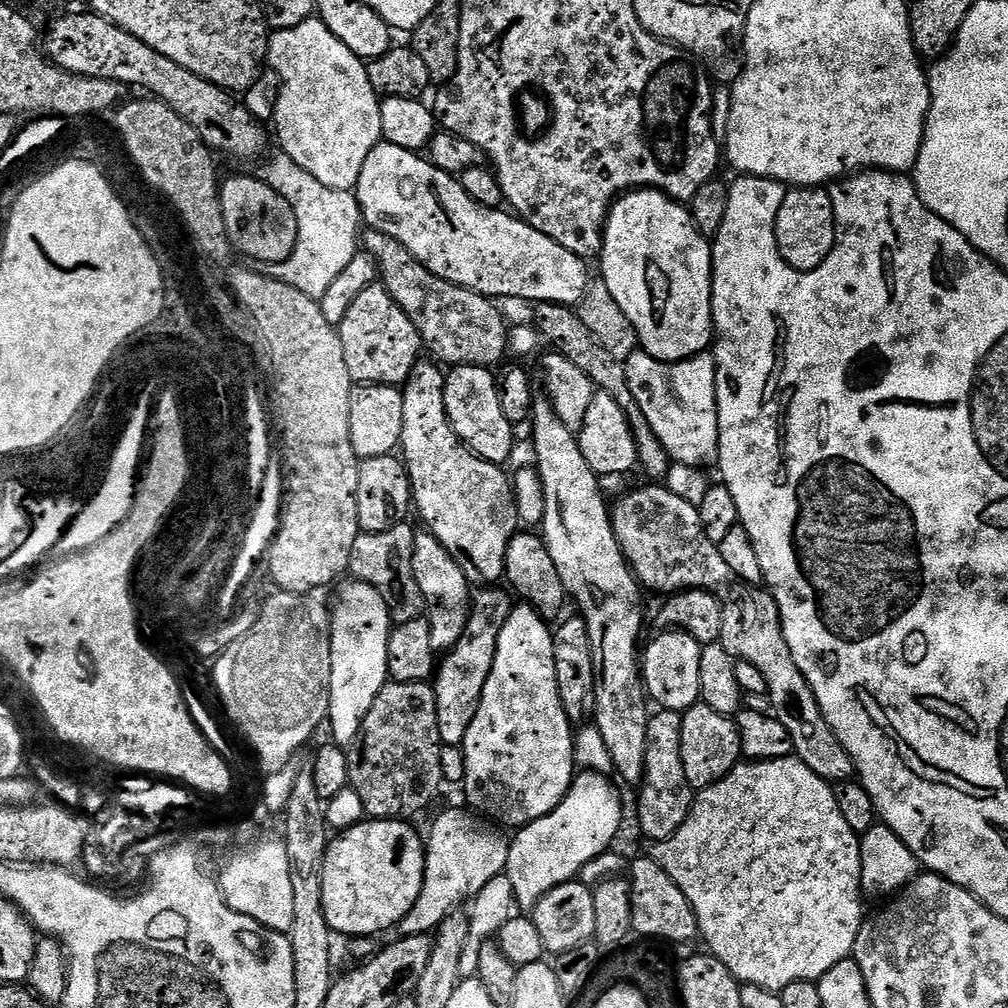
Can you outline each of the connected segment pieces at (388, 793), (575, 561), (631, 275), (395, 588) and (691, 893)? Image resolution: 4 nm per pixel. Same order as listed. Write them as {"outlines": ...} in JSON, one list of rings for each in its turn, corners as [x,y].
{"outlines":[[[[389,682],[374,698],[370,714],[358,730],[358,738],[347,749],[348,787],[362,798],[365,813],[374,820],[408,820],[432,804],[444,784],[442,750],[438,734],[438,706],[436,690],[428,682]]],[[[547,398],[537,399],[533,403],[531,424],[532,448],[536,451],[537,460],[534,467],[540,474],[544,491],[544,545],[546,550],[550,550],[550,559],[558,569],[558,578],[562,578],[565,593],[570,597],[571,603],[573,600],[580,607],[577,608],[579,615],[583,616],[590,630],[590,646],[594,654],[594,726],[602,734],[606,750],[610,750],[615,775],[620,775],[626,783],[636,786],[644,778],[646,730],[650,715],[650,700],[646,695],[642,664],[638,659],[638,649],[641,647],[640,631],[644,628],[644,600],[640,597],[642,585],[633,574],[632,567],[628,565],[628,559],[625,558],[614,534],[609,501],[604,501],[604,496],[600,493],[601,477],[594,470],[590,470],[590,462],[582,458],[577,433],[570,431],[562,418],[558,418],[552,401]]],[[[642,188],[629,191],[621,195],[608,211],[608,223],[604,225],[604,247],[600,250],[598,257],[600,263],[599,274],[602,281],[609,287],[614,296],[614,302],[622,308],[622,313],[634,326],[637,331],[639,347],[646,354],[650,354],[656,360],[664,360],[668,364],[676,364],[680,360],[688,360],[692,356],[698,356],[707,352],[714,344],[714,329],[712,327],[712,246],[709,237],[704,236],[696,229],[696,223],[692,221],[692,213],[681,201],[664,195],[663,192],[654,188]]],[[[405,522],[390,526],[390,530],[361,532],[360,537],[354,542],[354,550],[350,554],[350,562],[348,563],[351,575],[355,579],[374,586],[374,590],[378,590],[378,594],[382,594],[382,602],[386,602],[388,617],[392,619],[393,625],[414,622],[425,615],[422,590],[418,590],[418,582],[414,578],[414,566],[412,565],[414,562],[414,538],[417,529],[411,528],[410,525],[411,523]]],[[[790,755],[777,760],[757,760],[755,762],[741,762],[730,770],[717,782],[708,788],[701,788],[695,793],[692,809],[678,829],[669,840],[661,840],[651,845],[650,855],[652,859],[674,878],[678,890],[686,894],[690,906],[696,915],[696,921],[700,927],[699,935],[704,936],[708,943],[707,951],[720,959],[722,966],[730,970],[730,974],[741,985],[753,984],[762,986],[766,990],[779,993],[790,982],[802,982],[803,980],[819,981],[838,962],[849,959],[855,953],[856,939],[866,919],[864,912],[865,901],[862,899],[860,875],[862,874],[862,858],[860,857],[860,836],[854,830],[850,830],[846,818],[842,818],[842,810],[838,810],[836,793],[833,785],[827,780],[818,778],[810,766],[806,766],[797,756]]]]}

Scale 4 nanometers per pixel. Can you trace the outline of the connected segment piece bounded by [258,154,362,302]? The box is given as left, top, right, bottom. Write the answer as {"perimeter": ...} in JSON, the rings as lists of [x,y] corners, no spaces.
{"perimeter":[[[269,155],[263,161],[265,164],[258,171],[258,176],[279,196],[286,198],[286,202],[290,202],[298,222],[298,238],[288,261],[271,265],[270,272],[282,282],[294,286],[294,290],[302,290],[302,294],[318,302],[334,283],[334,278],[338,278],[338,273],[349,264],[350,258],[357,254],[358,241],[362,236],[360,203],[352,192],[322,186],[322,182],[306,174],[306,170],[302,170],[294,158],[275,155]]]}

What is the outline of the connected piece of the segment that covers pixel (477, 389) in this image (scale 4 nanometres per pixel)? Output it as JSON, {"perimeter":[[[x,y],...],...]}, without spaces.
{"perimeter":[[[455,365],[445,375],[444,397],[448,420],[456,436],[483,460],[505,465],[514,448],[514,426],[502,411],[497,377],[489,368]]]}

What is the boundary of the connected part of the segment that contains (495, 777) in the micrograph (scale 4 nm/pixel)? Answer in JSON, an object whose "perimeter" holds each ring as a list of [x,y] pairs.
{"perimeter":[[[520,602],[513,607],[502,626],[502,634],[498,634],[494,666],[490,678],[486,678],[474,722],[470,722],[470,730],[466,730],[462,745],[466,758],[462,791],[468,799],[467,807],[497,825],[509,824],[512,830],[519,830],[557,808],[578,772],[574,725],[568,721],[558,694],[552,633],[549,621],[531,604]]]}

